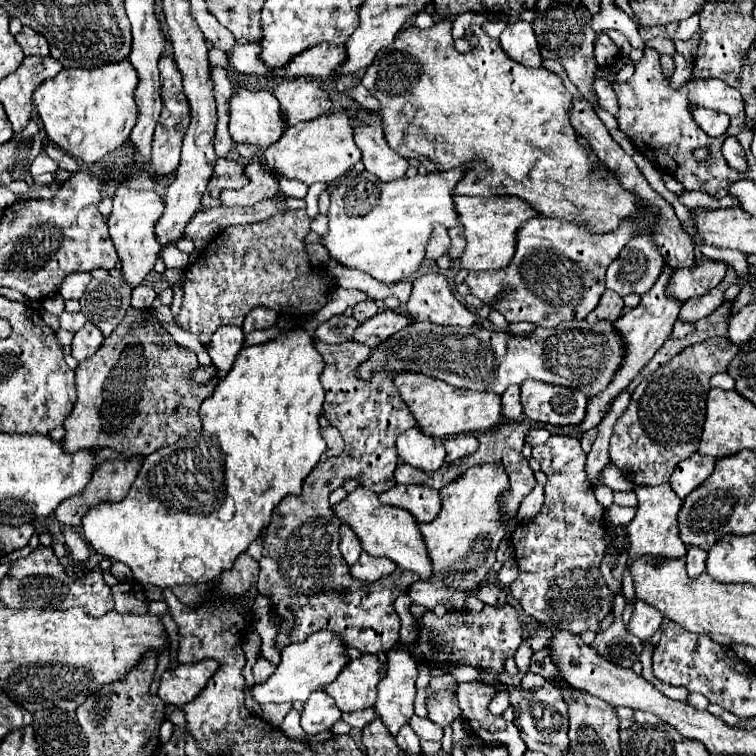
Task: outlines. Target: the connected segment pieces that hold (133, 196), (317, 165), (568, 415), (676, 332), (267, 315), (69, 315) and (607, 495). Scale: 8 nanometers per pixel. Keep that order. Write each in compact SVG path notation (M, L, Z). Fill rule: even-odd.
M127 180L119 184L117 194L113 196L113 212L109 216L109 234L115 244L115 250L121 260L123 278L135 288L145 276L153 270L155 260L161 252L159 238L155 234L155 224L163 214L163 198L157 192L137 192L127 186Z
M345 112L341 114L329 114L321 116L317 120L301 122L297 126L287 128L287 132L281 134L277 142L273 142L269 148L265 148L257 156L259 164L269 170L277 180L287 178L287 180L299 180L307 186L315 182L333 182L335 178L347 174L355 162L361 160L359 150L353 142L353 130L351 122Z
M527 380L527 384L521 386L521 404L529 420L553 426L573 426L585 418L587 396L573 388Z
M675 322L675 328L671 332L671 338L685 338L689 334L695 334L695 322Z
M257 306L253 308L247 316L245 316L245 322L243 322L243 332L249 334L253 330L259 330L259 328L269 328L269 326L275 326L277 322L277 314L269 308L263 308L263 306Z
M63 312L59 316L59 324L63 330L69 330L71 334L75 334L87 324L87 316L83 312Z
M607 486L595 488L595 498L597 498L597 502L599 502L603 508L609 508L609 506L613 504L613 492L611 492L611 488L607 488Z

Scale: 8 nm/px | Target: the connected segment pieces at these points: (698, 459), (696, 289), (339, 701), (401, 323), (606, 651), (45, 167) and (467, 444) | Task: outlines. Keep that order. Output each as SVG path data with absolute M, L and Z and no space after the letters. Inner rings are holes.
M695 454L687 460L681 460L671 476L671 488L675 490L677 496L689 496L695 488L699 488L713 472L713 464L715 464L715 458L711 456L701 456L701 454Z
M703 260L695 264L695 268L679 268L671 278L667 294L675 296L681 302L693 298L695 294L707 294L723 280L725 272L727 264L721 260Z
M361 654L357 660L347 662L335 682L323 686L323 692L327 692L343 712L373 708L379 682L377 668L377 656Z
M383 310L379 314L375 314L371 320L363 322L359 326L359 332L355 332L355 342L367 344L367 346L375 346L383 340L387 340L389 336L393 336L395 332L399 332L401 328L409 326L413 320L411 316L397 312L397 310Z
M615 614L613 624L605 632L597 634L597 638L591 642L591 648L595 648L603 658L611 660L613 664L631 668L633 662L641 656L643 642L625 628L621 614Z
M41 152L41 154L33 160L33 164L31 164L31 176L39 176L39 174L43 174L43 172L55 174L57 168L59 168L59 166L57 166L45 152Z
M463 434L463 436L453 436L453 438L447 438L445 442L445 450L447 450L447 456L445 456L445 464L453 464L457 460L461 460L463 456L469 456L477 450L479 442L473 434Z

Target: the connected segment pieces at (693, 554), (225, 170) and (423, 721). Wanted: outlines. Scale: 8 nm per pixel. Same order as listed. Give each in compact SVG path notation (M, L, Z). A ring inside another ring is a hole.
M687 546L687 574L691 578L697 578L699 572L705 572L705 560L707 552L701 550L699 546Z
M219 158L215 164L215 172L207 184L207 192L217 192L225 188L241 188L243 184L247 184L247 178L243 174L243 164L229 158Z
M413 716L409 720L413 732L419 736L419 740L433 740L433 742L439 742L443 738L443 728L439 728L439 724L427 720L427 718L417 718Z

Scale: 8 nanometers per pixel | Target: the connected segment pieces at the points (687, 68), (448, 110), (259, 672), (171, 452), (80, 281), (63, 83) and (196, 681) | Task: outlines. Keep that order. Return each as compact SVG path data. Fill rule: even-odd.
M678 52L675 53L673 60L675 60L675 72L673 72L673 76L671 76L671 88L673 88L673 90L679 90L679 86L683 86L683 84L689 80L693 64L685 62L683 56Z
M439 20L427 30L421 30L415 24L403 28L391 44L395 54L375 56L361 82L381 102L379 114L383 118L387 144L403 158L429 158L435 162L437 170L451 170L465 164L473 172L467 172L459 186L455 186L455 194L519 196L549 218L581 220L587 222L593 232L609 232L617 228L623 218L635 216L641 220L639 232L649 232L637 200L621 188L613 172L603 164L599 164L597 172L591 172L593 164L577 144L575 130L569 124L571 94L565 90L559 76L543 66L527 68L515 64L515 60L503 52L501 44L481 26L473 26L473 30L479 44L471 54L455 50L451 20Z
M259 656L259 660L255 662L252 672L255 683L265 682L265 678L267 678L267 676L271 676L271 674L275 672L275 664L273 664L273 662L269 662L267 658Z
M289 330L279 334L275 340L269 340L265 344L257 344L257 346L247 346L243 348L235 362L233 368L227 372L227 376L217 384L215 394L209 396L203 404L201 404L201 420L203 420L203 432L207 432L207 436L215 436L215 440L179 440L177 444L165 446L153 454L149 454L129 490L129 494L121 500L121 502L99 502L95 506L91 506L87 510L87 514L83 516L83 534L85 540L93 546L95 552L109 556L113 560L119 560L123 564L127 564L133 570L133 576L137 582L141 584L155 584L159 588L165 586L177 586L182 584L197 584L197 582L209 582L209 580L217 580L219 574L227 568L231 568L231 564L235 562L235 558L245 552L249 548L249 544L261 534L261 528L269 524L271 520L271 512L273 508L281 502L283 496L287 494L299 494L301 492L301 482L303 478L311 472L311 468L319 462L319 456L325 452L327 444L321 436L321 426L319 426L319 418L321 418L321 408L323 408L323 386L321 386L321 376L323 372L323 356L317 352L315 348L315 338L303 330ZM217 492L225 492L224 502L221 504L215 514L215 496Z
M71 272L63 278L63 284L59 286L59 292L65 300L79 300L91 280L91 274L87 272Z
M123 60L119 64L107 64L91 70L61 70L55 78L47 78L33 94L35 108L39 112L39 118L45 126L45 132L49 140L53 140L63 152L69 156L83 160L87 164L101 162L109 152L119 148L129 140L131 128L135 126L137 120L137 108L135 108L135 84L139 84L135 68L131 68L129 60Z
M205 658L191 664L177 664L175 668L163 672L157 696L165 704L181 708L205 688L209 678L215 674L217 666L219 664L213 658Z

